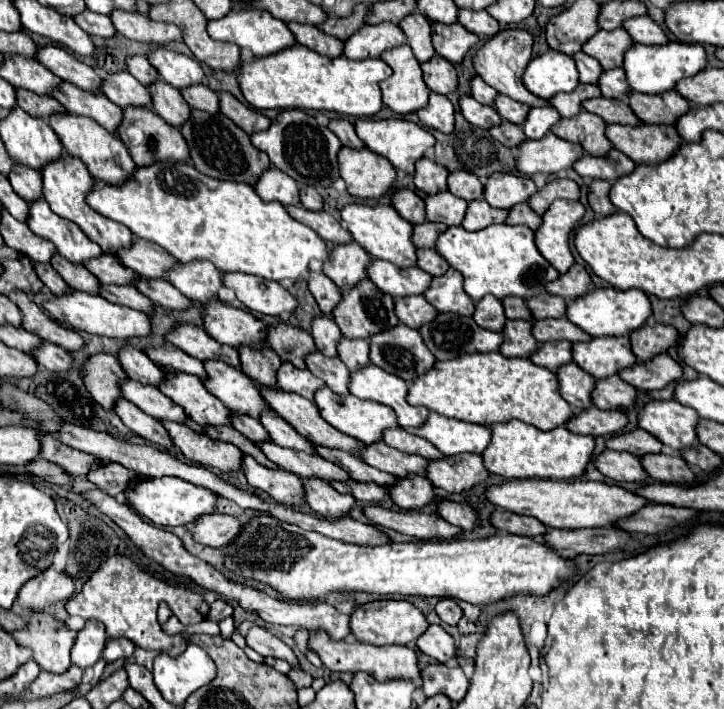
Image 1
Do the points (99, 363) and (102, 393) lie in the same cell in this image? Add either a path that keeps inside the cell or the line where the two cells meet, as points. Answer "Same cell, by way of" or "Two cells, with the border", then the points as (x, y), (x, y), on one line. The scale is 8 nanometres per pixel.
Same cell, by way of (95, 380)

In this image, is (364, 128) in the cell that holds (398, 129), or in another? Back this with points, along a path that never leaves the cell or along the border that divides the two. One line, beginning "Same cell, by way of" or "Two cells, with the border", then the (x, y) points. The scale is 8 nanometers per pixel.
Same cell, by way of (381, 129)

